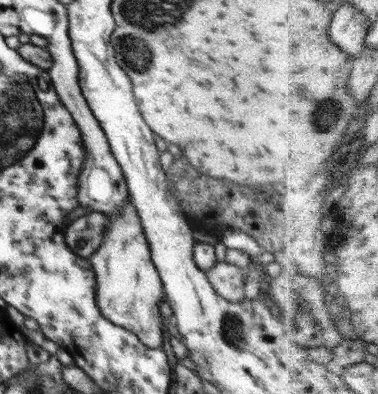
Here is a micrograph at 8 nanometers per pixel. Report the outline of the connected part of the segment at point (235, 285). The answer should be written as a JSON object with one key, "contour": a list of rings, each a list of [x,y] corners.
{"contour":[[[217,262],[205,271],[207,279],[216,293],[229,302],[245,300],[243,270],[228,262]]]}

